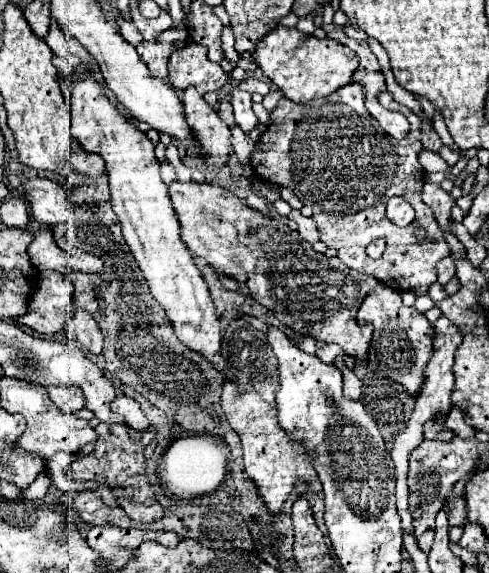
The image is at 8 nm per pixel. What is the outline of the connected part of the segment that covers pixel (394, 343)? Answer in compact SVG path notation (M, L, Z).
M378 284L364 298L356 319L360 325L372 324L374 326L370 358L366 360L368 368L372 372L388 376L394 382L400 382L408 390L410 396L418 396L420 386L424 382L424 368L428 366L428 360L434 354L434 346L432 346L434 328L430 326L426 316L420 314L416 308L406 308L402 304L398 290Z

